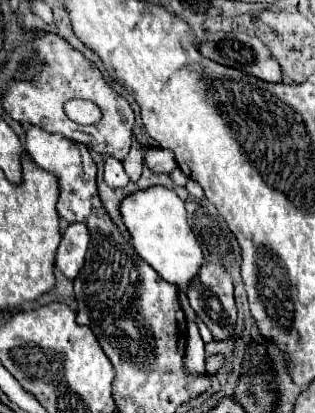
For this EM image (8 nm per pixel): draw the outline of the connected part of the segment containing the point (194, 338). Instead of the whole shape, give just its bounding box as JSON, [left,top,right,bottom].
[184,323,208,375]

